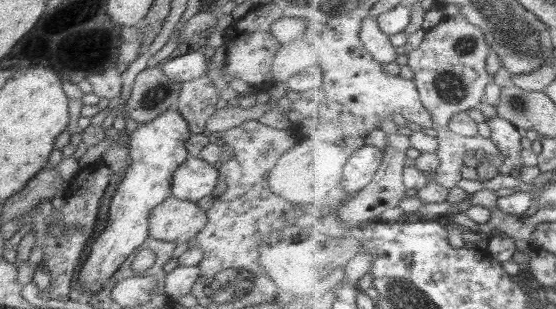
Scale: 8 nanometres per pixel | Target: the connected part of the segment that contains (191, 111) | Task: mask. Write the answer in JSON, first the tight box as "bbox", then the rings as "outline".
{"bbox":[176,77,220,134],"outline":[[[208,77],[195,78],[182,83],[176,110],[187,120],[192,134],[202,134],[219,99],[220,93]]]}

